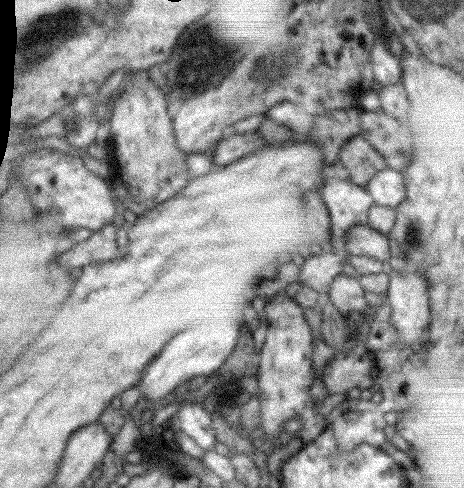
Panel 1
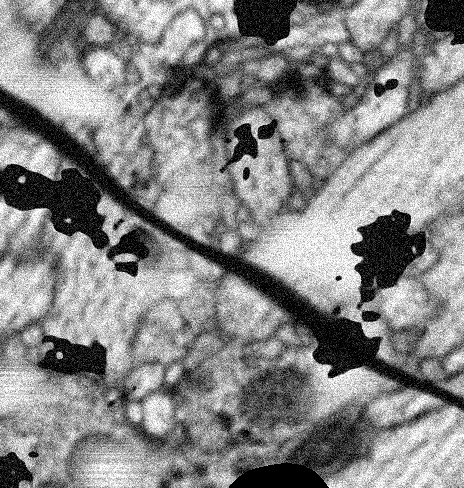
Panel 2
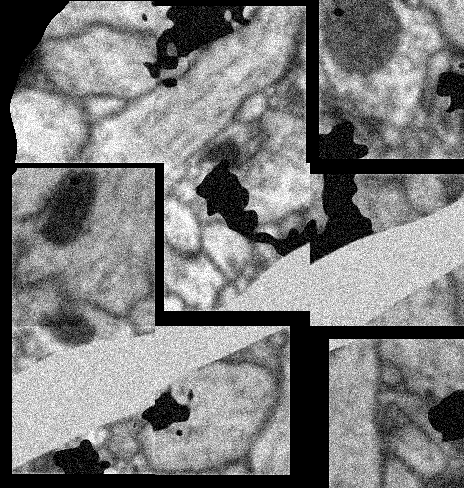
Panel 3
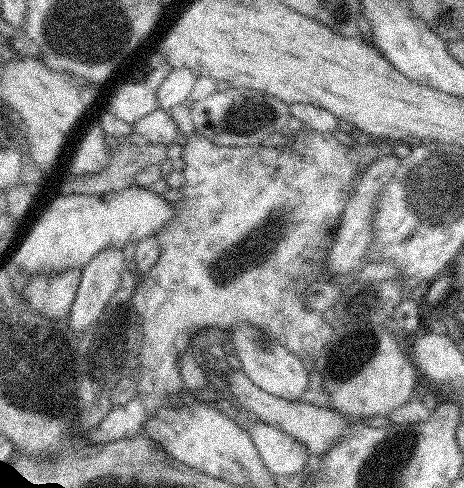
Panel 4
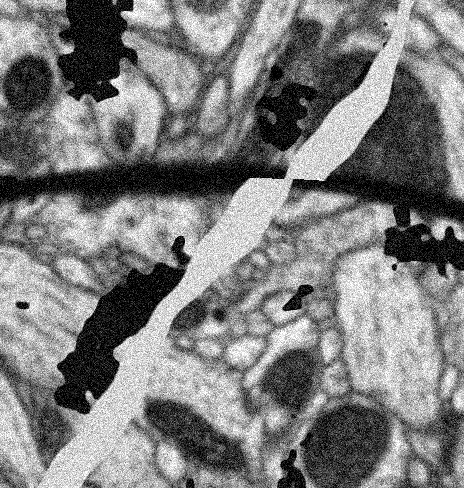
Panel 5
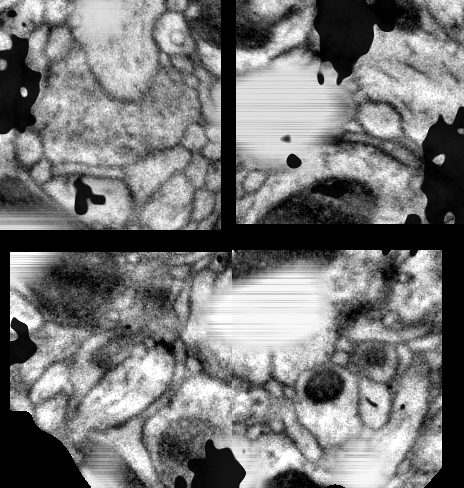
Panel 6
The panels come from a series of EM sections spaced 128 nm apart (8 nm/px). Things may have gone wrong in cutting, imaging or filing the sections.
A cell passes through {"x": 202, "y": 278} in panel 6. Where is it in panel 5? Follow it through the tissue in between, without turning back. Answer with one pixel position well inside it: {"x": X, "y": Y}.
{"x": 214, "y": 109}

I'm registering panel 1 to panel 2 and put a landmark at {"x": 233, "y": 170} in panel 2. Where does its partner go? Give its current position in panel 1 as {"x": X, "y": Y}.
{"x": 304, "y": 322}

